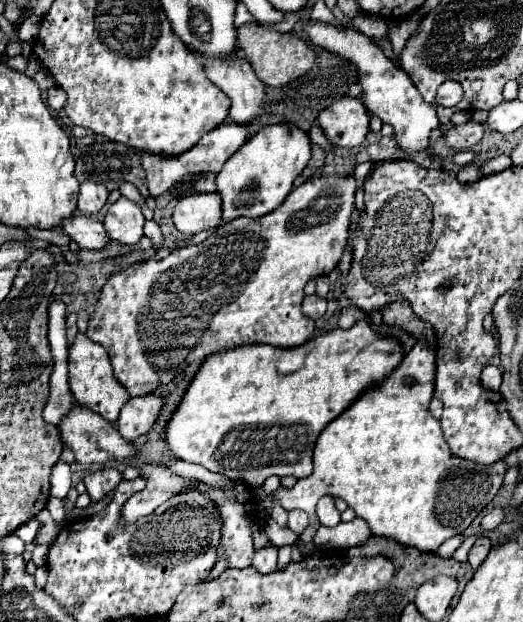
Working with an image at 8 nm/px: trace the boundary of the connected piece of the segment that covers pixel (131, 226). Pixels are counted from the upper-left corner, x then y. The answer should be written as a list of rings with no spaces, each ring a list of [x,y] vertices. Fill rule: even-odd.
[[[121,196],[115,204],[109,206],[103,220],[109,238],[121,244],[137,244],[143,236],[143,224],[145,216],[141,208],[125,196]]]

